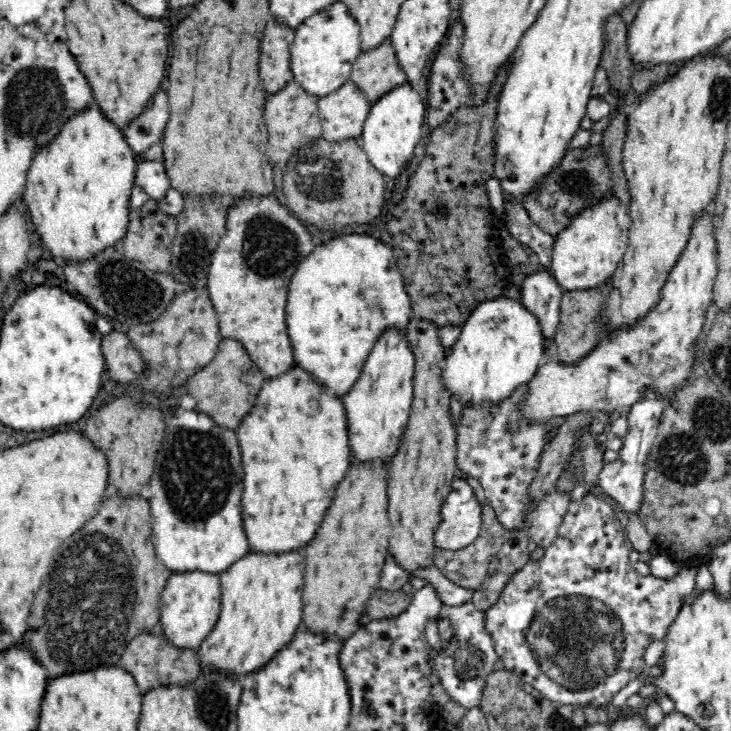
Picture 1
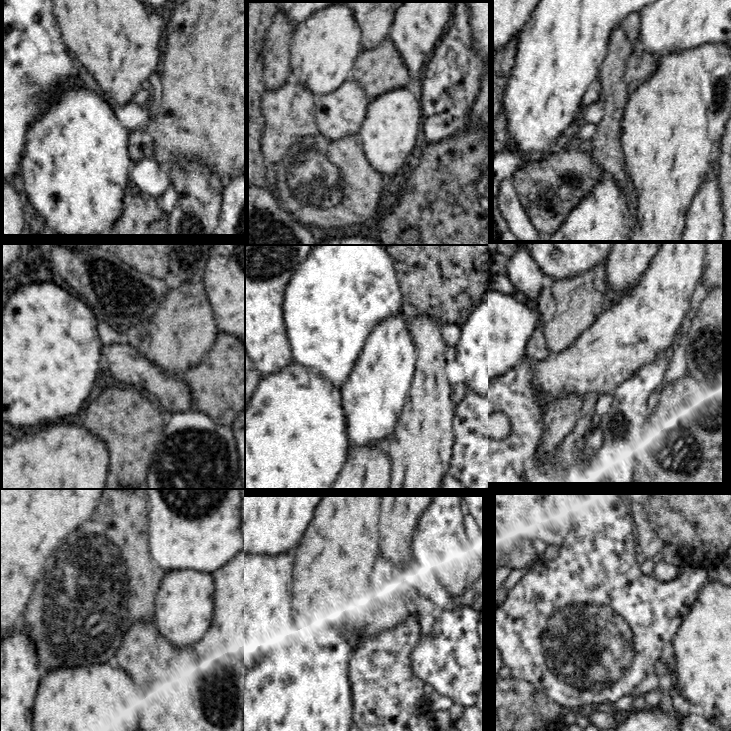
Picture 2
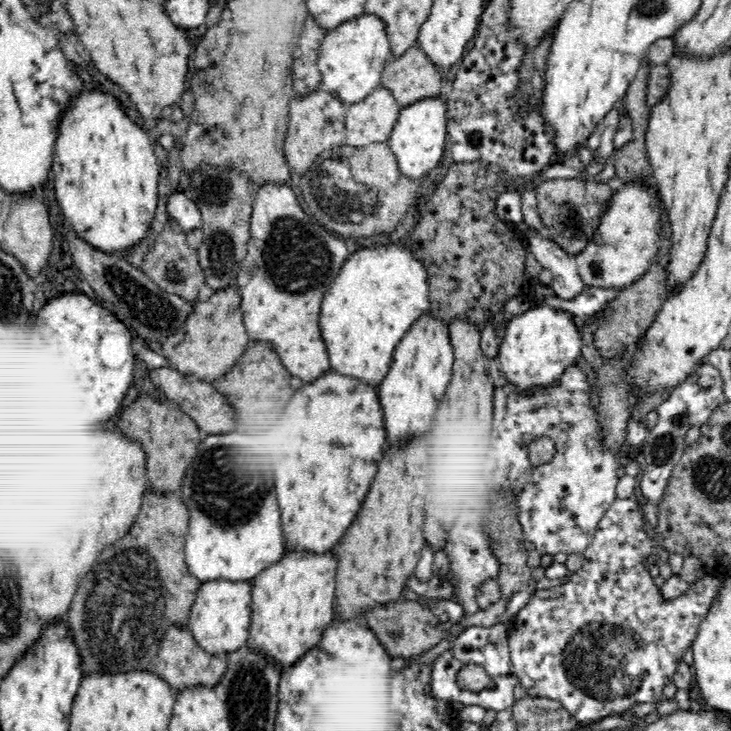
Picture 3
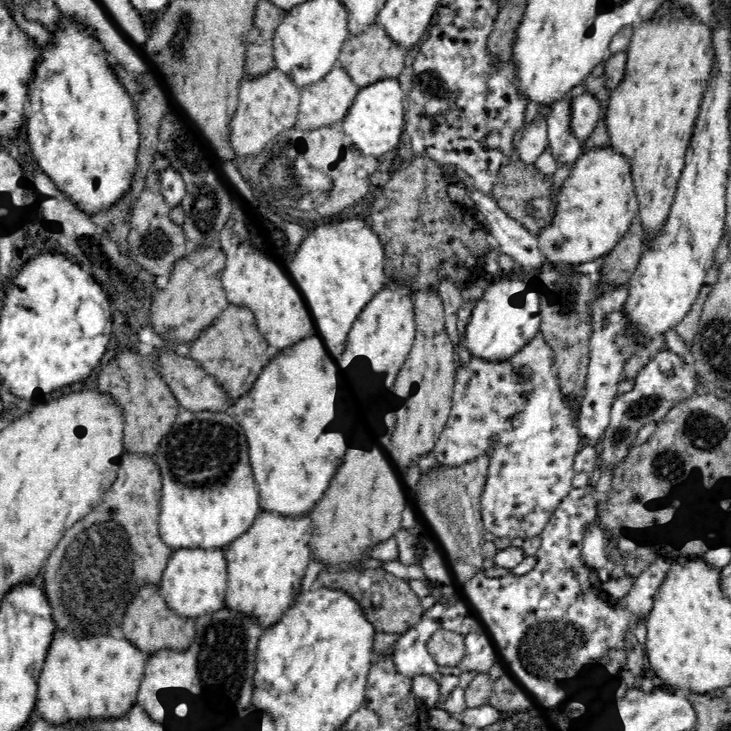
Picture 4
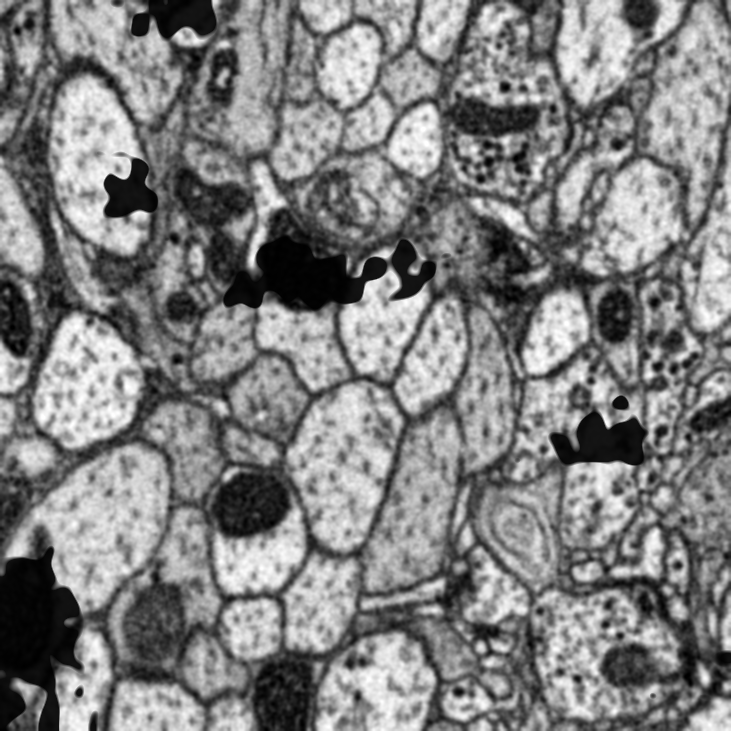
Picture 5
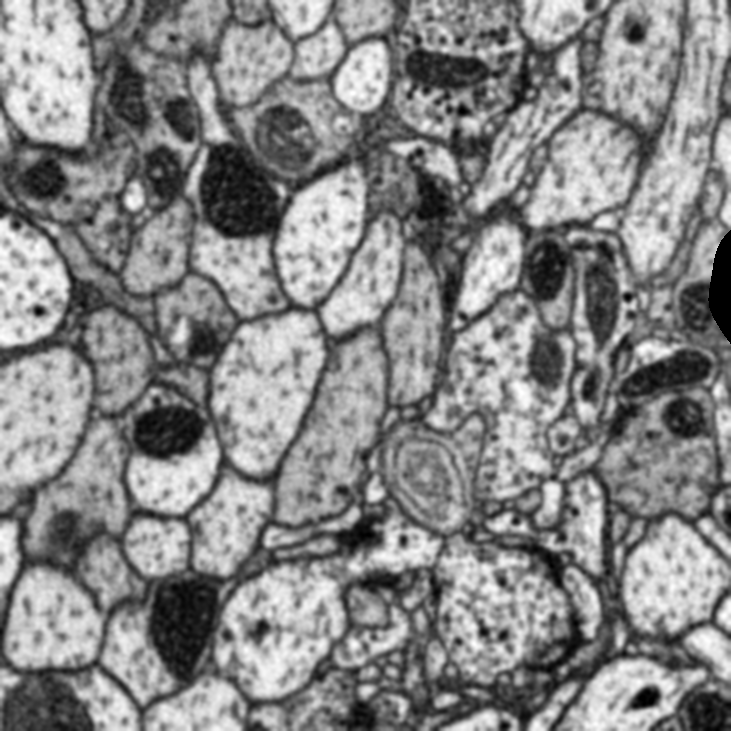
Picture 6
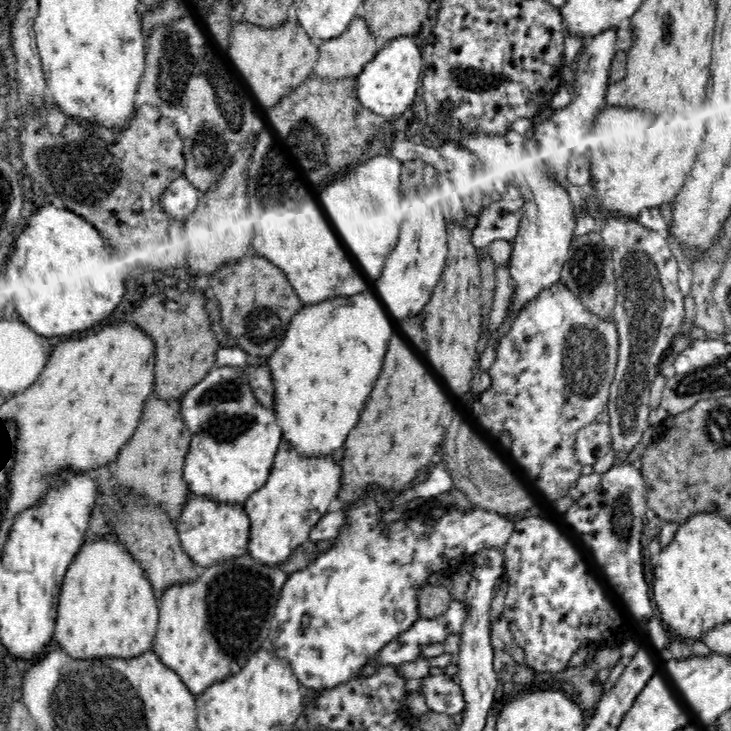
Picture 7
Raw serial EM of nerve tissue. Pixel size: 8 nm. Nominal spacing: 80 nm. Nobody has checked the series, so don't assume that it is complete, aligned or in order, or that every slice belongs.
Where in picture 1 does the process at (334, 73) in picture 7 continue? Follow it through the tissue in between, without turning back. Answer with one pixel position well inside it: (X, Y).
(343, 115)

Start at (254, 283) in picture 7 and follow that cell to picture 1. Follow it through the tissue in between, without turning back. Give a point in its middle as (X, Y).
(227, 388)

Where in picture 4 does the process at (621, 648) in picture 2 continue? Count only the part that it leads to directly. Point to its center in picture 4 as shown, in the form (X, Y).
(541, 636)

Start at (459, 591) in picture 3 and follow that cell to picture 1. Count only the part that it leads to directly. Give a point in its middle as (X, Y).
(461, 517)

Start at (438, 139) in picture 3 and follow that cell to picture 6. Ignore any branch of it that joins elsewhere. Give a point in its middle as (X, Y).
(361, 83)

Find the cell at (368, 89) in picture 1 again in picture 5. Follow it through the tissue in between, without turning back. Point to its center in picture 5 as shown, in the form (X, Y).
(407, 79)

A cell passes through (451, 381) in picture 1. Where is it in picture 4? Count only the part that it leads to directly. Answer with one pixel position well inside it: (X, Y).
(505, 319)

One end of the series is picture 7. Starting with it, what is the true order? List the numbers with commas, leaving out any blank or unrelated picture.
7, 6, 5, 4, 3, 2, 1

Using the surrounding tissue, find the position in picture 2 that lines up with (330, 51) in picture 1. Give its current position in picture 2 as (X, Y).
(330, 56)

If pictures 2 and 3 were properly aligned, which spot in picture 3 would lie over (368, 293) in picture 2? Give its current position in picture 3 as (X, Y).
(403, 308)

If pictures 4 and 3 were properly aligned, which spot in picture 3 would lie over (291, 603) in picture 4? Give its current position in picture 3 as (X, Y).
(314, 630)

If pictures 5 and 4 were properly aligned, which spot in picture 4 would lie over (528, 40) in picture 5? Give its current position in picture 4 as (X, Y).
(497, 14)

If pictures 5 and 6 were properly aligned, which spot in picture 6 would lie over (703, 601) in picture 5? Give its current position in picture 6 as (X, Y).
(611, 567)

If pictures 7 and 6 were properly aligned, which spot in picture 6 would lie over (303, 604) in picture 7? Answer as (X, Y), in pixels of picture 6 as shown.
(246, 610)

